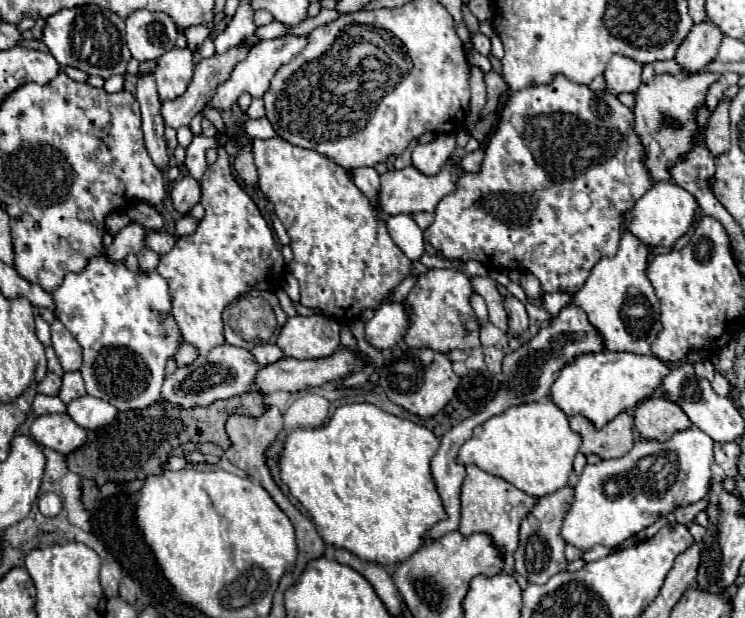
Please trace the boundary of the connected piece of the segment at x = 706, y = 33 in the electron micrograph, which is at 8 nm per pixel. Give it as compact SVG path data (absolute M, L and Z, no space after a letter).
M704 21L702 25L692 27L688 37L678 47L674 59L684 73L700 73L708 63L714 61L720 41L720 29L714 23Z

